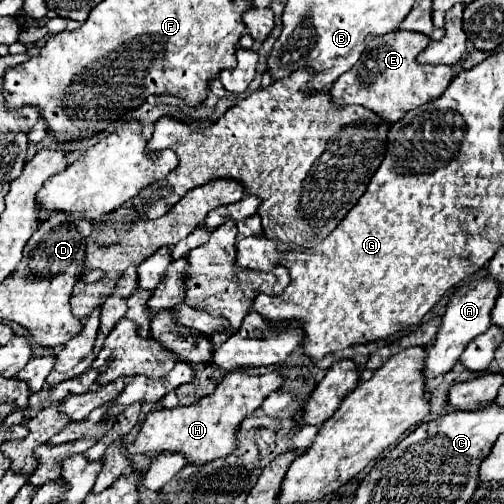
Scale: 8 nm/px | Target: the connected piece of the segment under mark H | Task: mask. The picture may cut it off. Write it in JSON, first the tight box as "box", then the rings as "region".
{"box":[126,371,282,465],"region":[[[230,371],[218,383],[212,395],[200,399],[188,407],[174,409],[154,409],[142,421],[138,437],[126,447],[128,453],[136,455],[158,455],[158,453],[182,453],[188,465],[204,465],[214,459],[230,455],[236,447],[236,431],[246,415],[252,415],[262,399],[268,393],[278,391],[282,385],[282,375],[278,371],[270,371],[266,375],[248,375],[246,371]]]}

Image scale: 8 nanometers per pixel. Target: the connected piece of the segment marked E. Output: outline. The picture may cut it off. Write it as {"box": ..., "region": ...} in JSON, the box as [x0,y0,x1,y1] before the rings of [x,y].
{"box":[330,31,452,123],"region":[[[392,31],[368,41],[358,63],[340,75],[330,87],[334,105],[362,105],[388,123],[396,123],[408,111],[438,99],[452,81],[452,67],[448,65],[418,65],[416,55],[426,49],[430,39],[412,31]]]}

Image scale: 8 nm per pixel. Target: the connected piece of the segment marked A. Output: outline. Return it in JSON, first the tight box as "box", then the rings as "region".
{"box":[422,277,500,379],"region":[[[492,277],[470,281],[468,285],[462,285],[452,293],[452,297],[446,305],[446,313],[442,315],[442,323],[440,323],[436,341],[426,347],[426,359],[424,359],[424,367],[422,367],[422,373],[426,379],[434,379],[438,375],[452,371],[452,367],[458,363],[466,345],[474,337],[482,335],[492,325],[490,311],[496,303],[498,293],[500,293],[500,287],[496,281],[492,281]]]}

